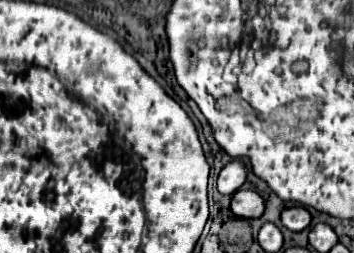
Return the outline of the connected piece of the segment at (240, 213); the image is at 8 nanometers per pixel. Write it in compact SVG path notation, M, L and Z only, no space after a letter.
M238 191L232 195L230 211L240 219L254 219L264 213L264 199L256 191Z

